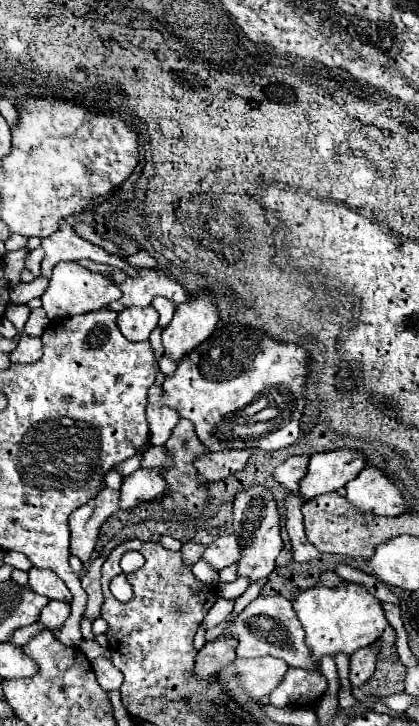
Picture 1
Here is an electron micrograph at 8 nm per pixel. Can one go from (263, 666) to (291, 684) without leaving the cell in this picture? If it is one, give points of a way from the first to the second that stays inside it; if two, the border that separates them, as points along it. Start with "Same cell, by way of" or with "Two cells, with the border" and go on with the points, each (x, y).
Two cells, with the border (265, 700), (267, 696), (278, 685), (280, 685), (282, 679), (284, 678), (284, 675), (288, 672), (289, 667)

